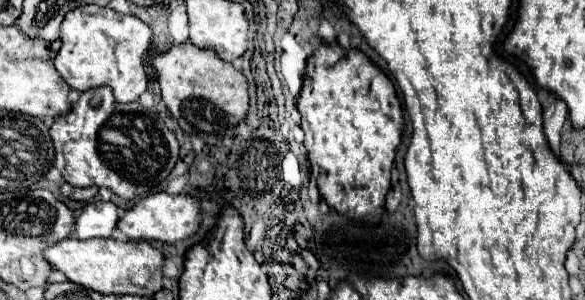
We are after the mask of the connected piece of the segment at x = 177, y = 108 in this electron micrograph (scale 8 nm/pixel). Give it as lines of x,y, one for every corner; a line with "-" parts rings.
186,42
156,56
152,66
162,88
162,100
184,132
204,138
206,144
220,144
224,130
246,120
250,108
248,80
232,64
212,54
212,50
202,50

